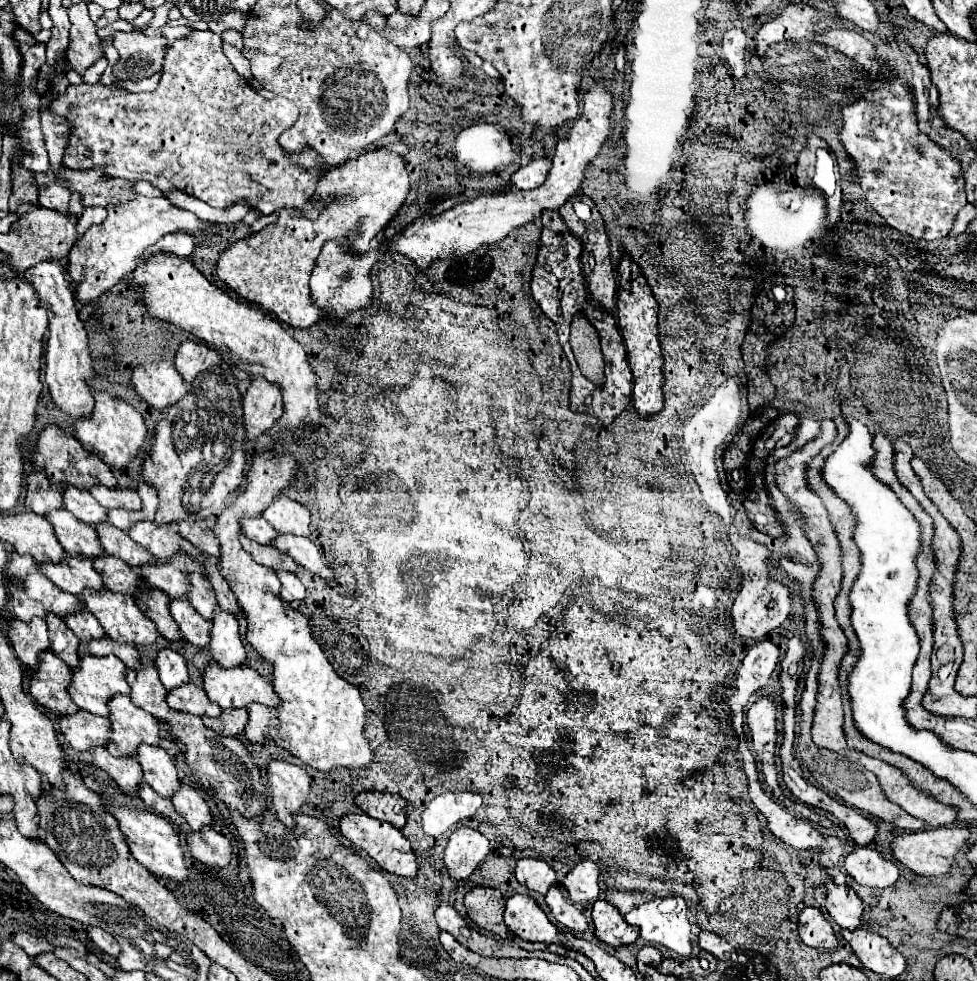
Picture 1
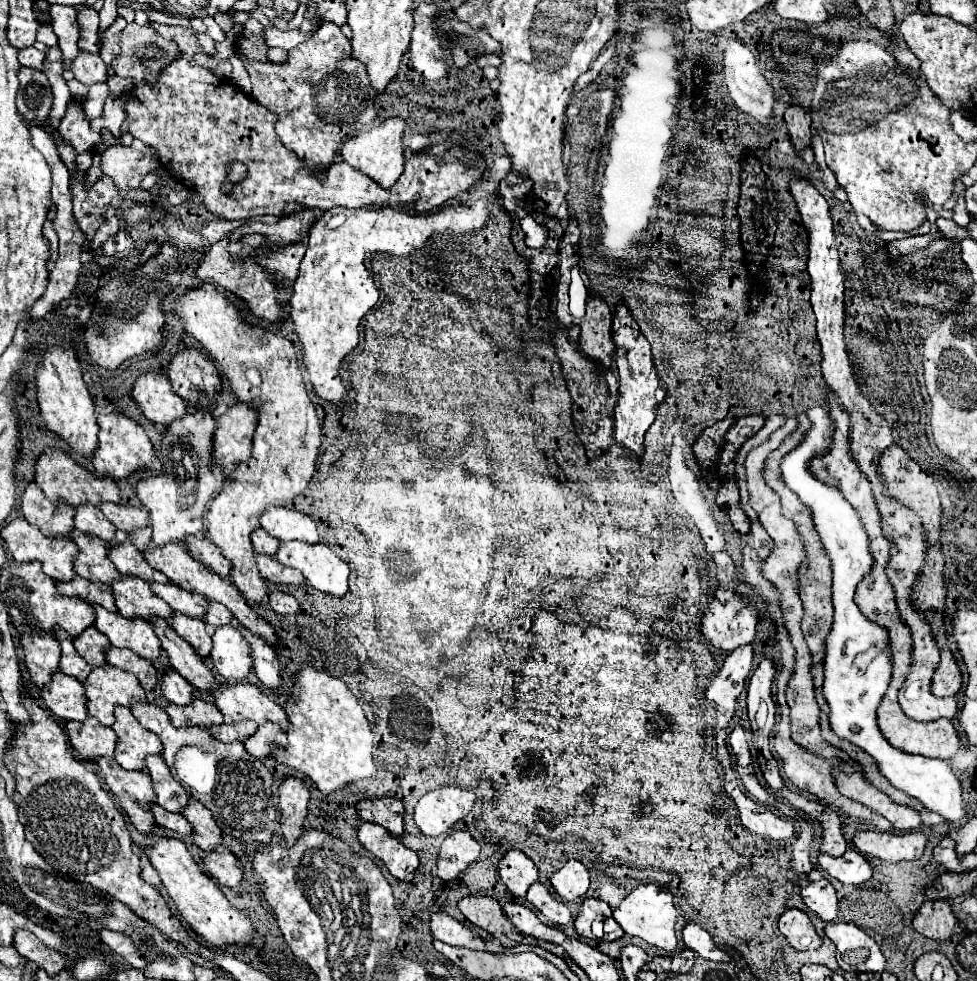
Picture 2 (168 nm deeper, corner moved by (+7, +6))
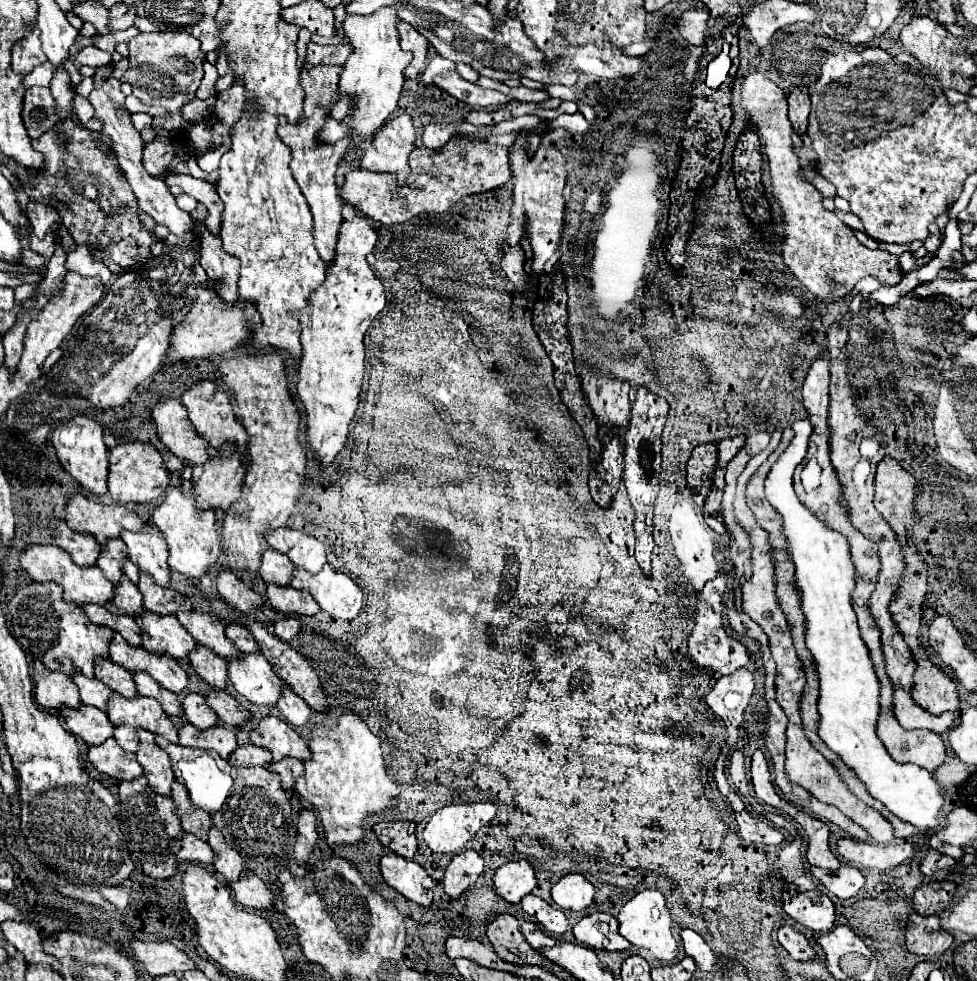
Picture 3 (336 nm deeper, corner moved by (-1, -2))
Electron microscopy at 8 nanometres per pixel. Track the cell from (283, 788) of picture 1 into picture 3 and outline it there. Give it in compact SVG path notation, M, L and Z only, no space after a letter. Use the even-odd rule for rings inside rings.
M302 809L298 815L298 839L294 845L294 859L298 865L306 865L308 857L312 853L312 847L318 839L316 831L316 815L310 809Z

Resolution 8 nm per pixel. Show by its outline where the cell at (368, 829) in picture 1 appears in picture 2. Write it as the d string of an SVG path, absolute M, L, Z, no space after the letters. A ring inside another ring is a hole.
M362 823L358 829L358 839L374 857L378 857L390 869L390 873L398 881L412 883L414 871L418 867L418 855L412 849L404 847L396 837L388 835L384 827L374 823Z

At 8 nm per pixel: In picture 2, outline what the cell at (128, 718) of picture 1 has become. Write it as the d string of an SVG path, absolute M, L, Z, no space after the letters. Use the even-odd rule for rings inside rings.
M116 707L114 717L116 723L112 729L118 735L116 761L128 771L144 771L146 755L162 753L162 743L158 735L152 731L144 731L144 727L140 727L132 711L126 707Z

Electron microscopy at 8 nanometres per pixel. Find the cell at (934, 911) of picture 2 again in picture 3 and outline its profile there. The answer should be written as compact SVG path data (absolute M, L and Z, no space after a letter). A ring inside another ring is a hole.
M912 913L906 929L906 947L920 955L940 955L952 945L954 937L940 929L940 917Z

